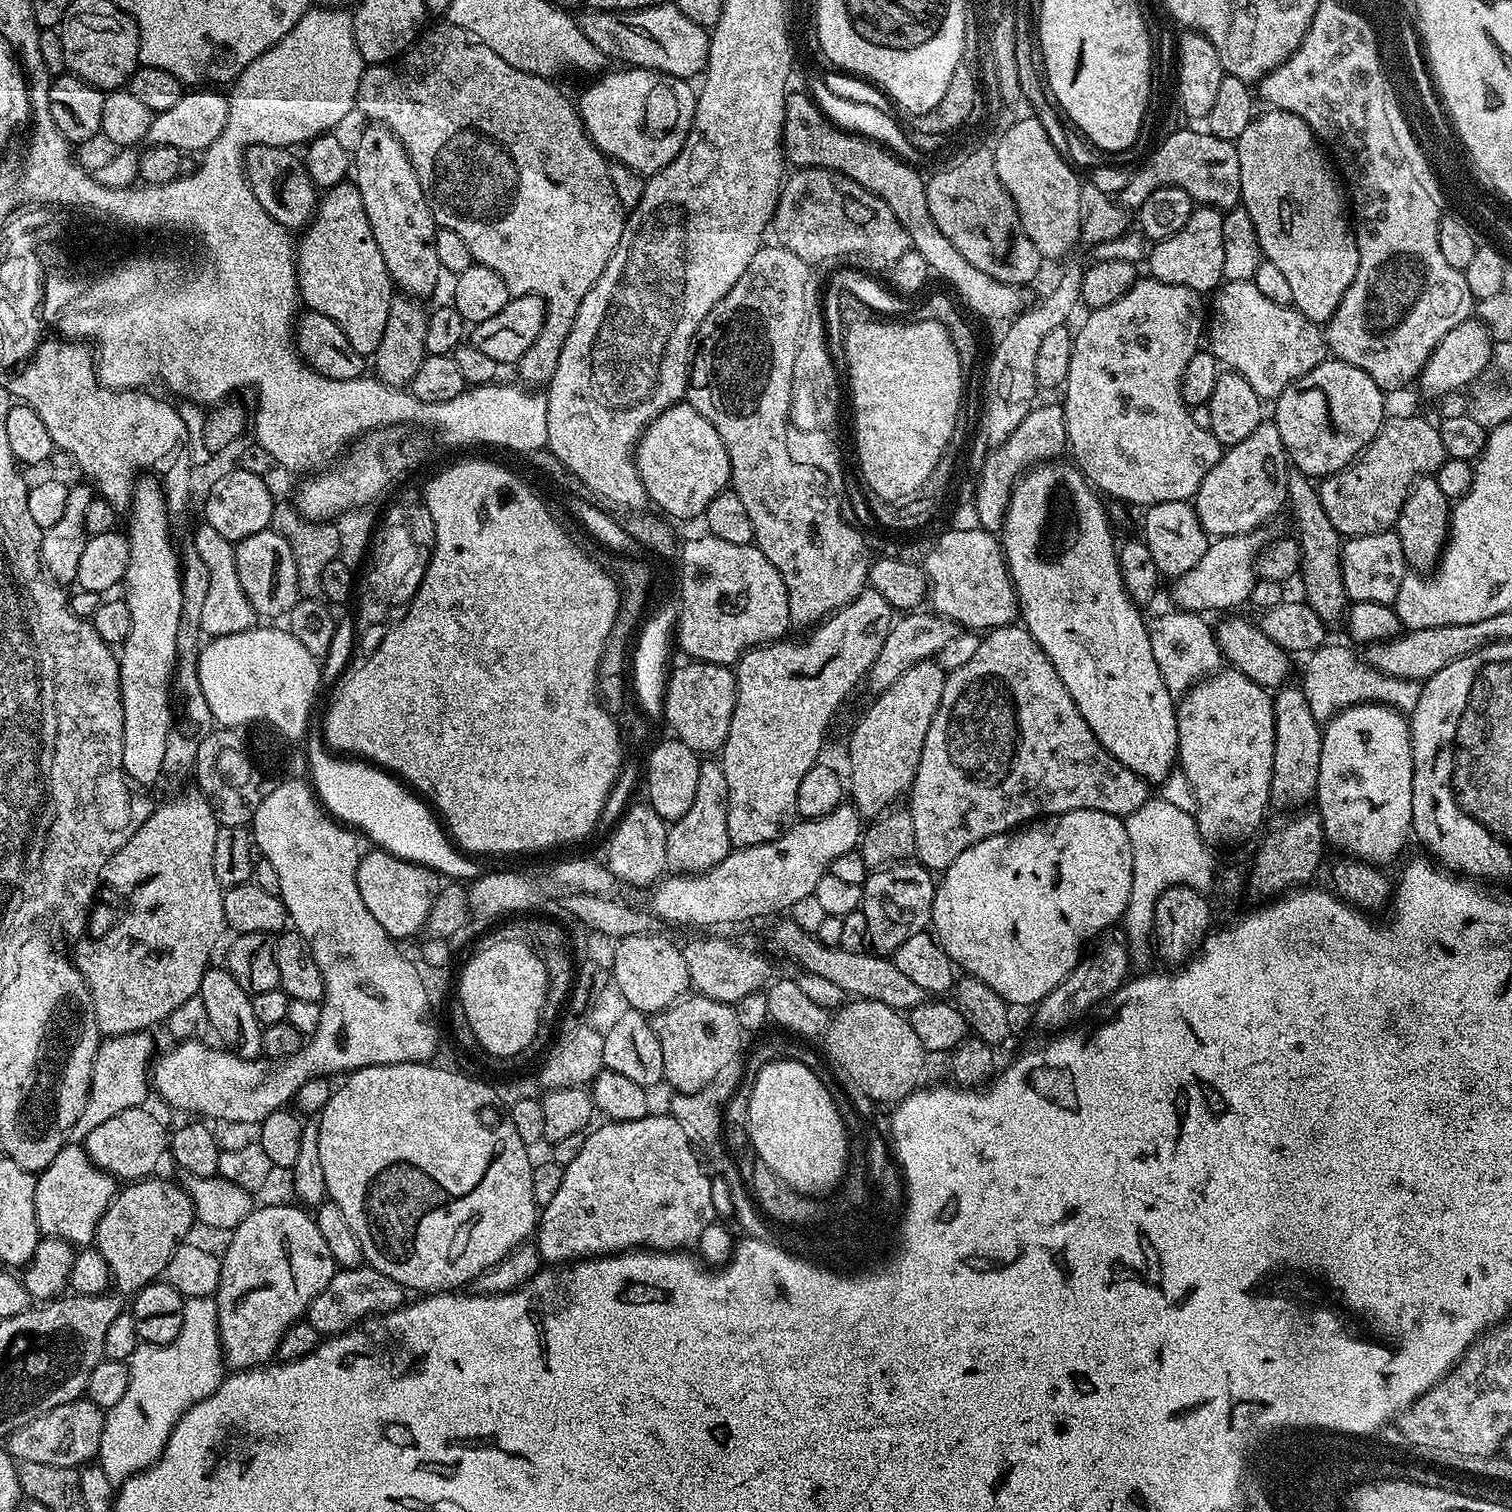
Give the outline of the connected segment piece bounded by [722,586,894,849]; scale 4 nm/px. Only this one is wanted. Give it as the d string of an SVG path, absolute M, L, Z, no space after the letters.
M871 586L865 588L854 602L850 602L845 608L839 608L832 613L827 620L819 626L811 629L809 638L805 644L784 644L785 642L773 642L758 648L753 648L751 652L744 653L735 665L736 673L736 705L734 714L730 718L730 730L726 734L726 742L722 749L722 767L726 774L726 786L728 787L728 813L726 814L726 830L728 831L728 843L737 849L754 847L762 843L779 838L785 831L797 823L798 813L796 810L796 799L798 798L798 786L802 783L802 778L821 759L820 747L824 744L824 730L832 718L832 711L847 698L852 692L852 687L856 683L863 681L872 668L872 664L878 658L878 650L882 650L882 642L886 642L886 634L891 630L894 623L894 609L882 594L878 594Z

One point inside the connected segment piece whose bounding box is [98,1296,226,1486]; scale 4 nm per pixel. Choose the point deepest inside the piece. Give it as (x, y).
(166, 1382)

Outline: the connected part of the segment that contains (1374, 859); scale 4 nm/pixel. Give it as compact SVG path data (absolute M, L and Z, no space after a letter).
M1363 703L1353 706L1353 708L1345 709L1343 712L1339 712L1339 714L1337 714L1334 718L1327 721L1326 727L1323 729L1322 735L1324 741L1322 742L1322 754L1320 755L1320 773L1318 774L1318 786L1316 787L1314 804L1319 811L1320 821L1322 822L1322 826L1324 827L1325 841L1327 841L1327 843L1331 845L1331 847L1333 844L1333 846L1336 847L1338 851L1345 852L1345 854L1348 855L1345 857L1351 858L1353 861L1363 862L1365 864L1370 864L1373 866L1385 866L1384 864L1390 863L1391 860L1394 859L1395 856L1403 850L1404 843L1407 842L1408 836L1410 840L1410 833L1412 832L1412 729L1410 727L1409 721L1405 719L1403 715L1400 715L1396 710L1391 709L1389 707L1378 705L1376 703Z

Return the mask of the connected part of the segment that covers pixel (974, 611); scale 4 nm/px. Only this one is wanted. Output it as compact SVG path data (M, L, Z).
M983 528L944 533L928 556L923 557L922 567L928 574L930 585L930 604L942 616L949 616L957 625L968 630L991 630L1011 625L1018 616L1018 597L1012 576L1008 573L1008 562L1004 558L1001 541L993 533Z

